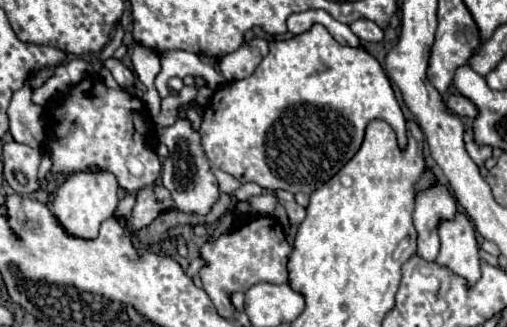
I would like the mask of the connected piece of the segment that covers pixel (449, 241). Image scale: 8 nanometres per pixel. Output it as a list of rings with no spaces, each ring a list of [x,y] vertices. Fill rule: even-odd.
[[[455,214],[453,220],[445,220],[441,224],[439,240],[441,250],[437,264],[449,268],[453,274],[465,278],[465,282],[473,286],[481,278],[479,246],[473,224],[463,214]]]

